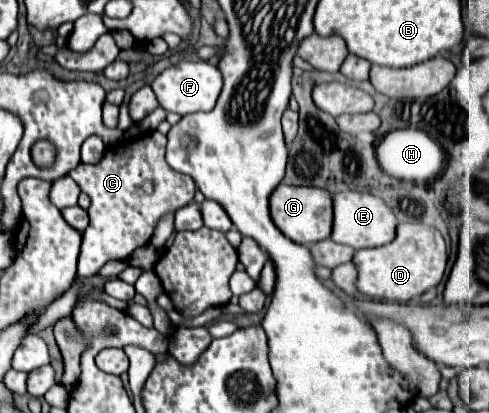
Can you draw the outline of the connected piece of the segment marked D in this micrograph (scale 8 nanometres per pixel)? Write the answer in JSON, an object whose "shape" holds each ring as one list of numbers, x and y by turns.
{"shape":[[400,223,392,243,374,249,360,249,352,259,358,267,356,287,374,299,408,303,442,281,446,269,446,243,436,227,424,223]]}

